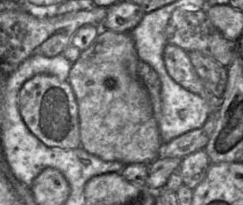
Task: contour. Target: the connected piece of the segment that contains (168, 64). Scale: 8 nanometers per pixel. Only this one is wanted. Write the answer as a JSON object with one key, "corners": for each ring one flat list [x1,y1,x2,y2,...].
{"corners":[[168,43,164,48,163,60,168,74,175,82,188,91,206,99,212,104,212,111,219,108,220,101,205,89,187,51]]}

